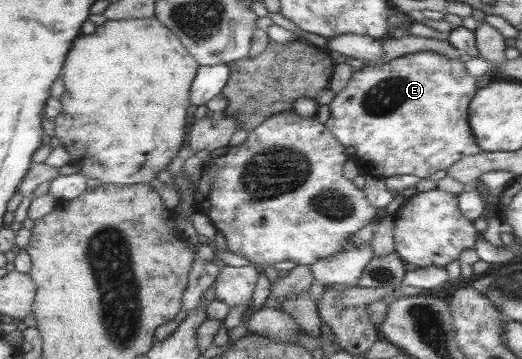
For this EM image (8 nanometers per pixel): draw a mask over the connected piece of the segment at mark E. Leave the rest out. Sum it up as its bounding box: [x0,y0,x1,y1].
[324,51,480,179]

